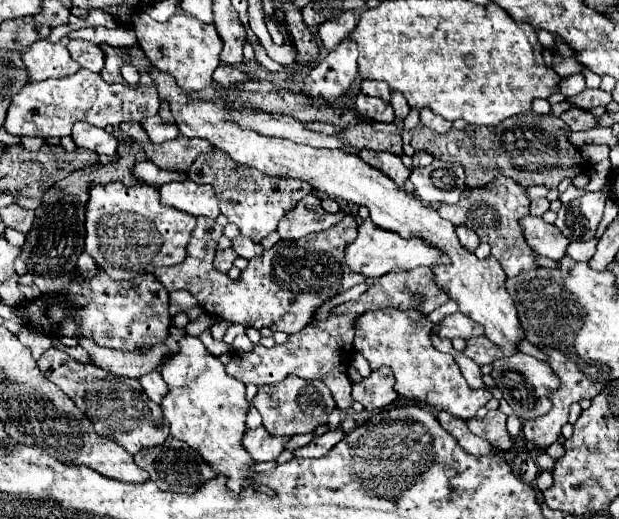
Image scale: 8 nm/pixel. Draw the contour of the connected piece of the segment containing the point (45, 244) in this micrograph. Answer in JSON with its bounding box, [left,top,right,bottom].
[19,144,145,274]

